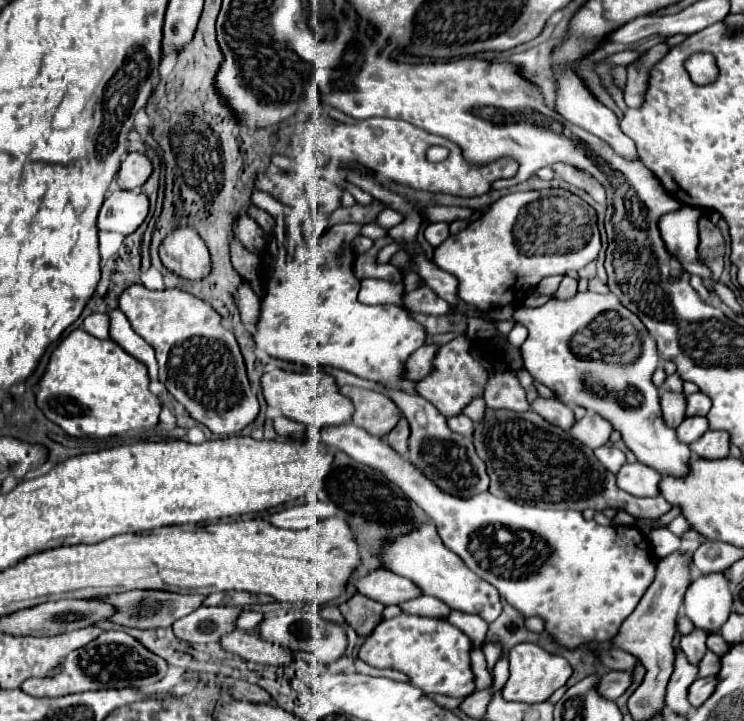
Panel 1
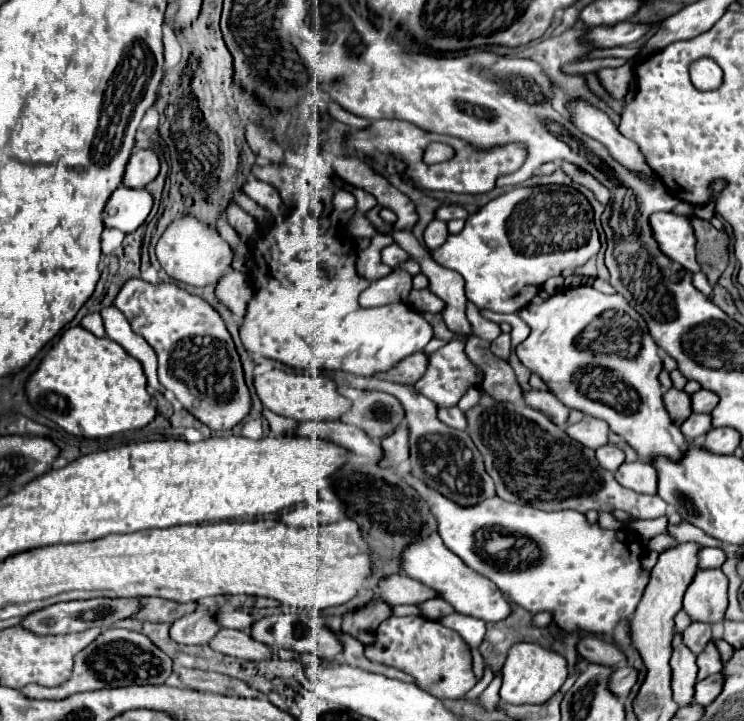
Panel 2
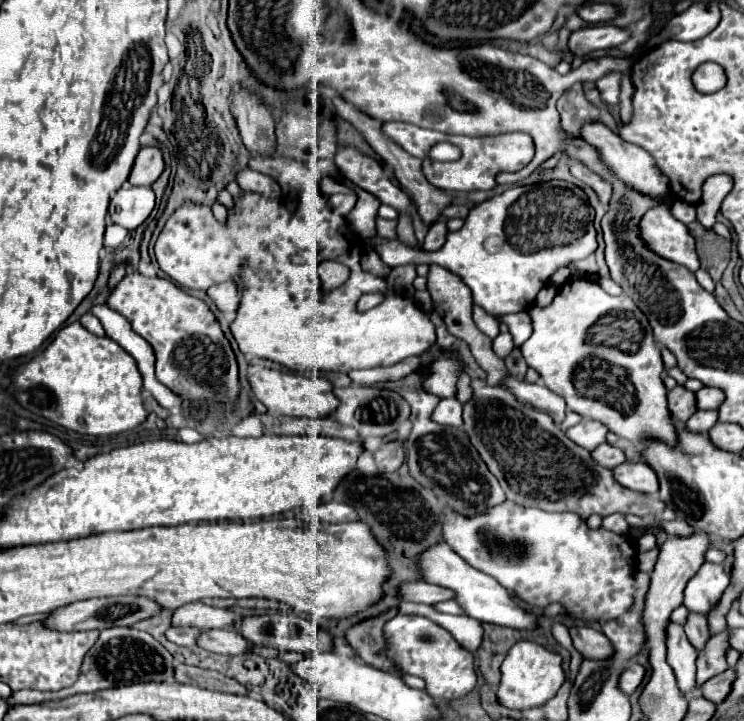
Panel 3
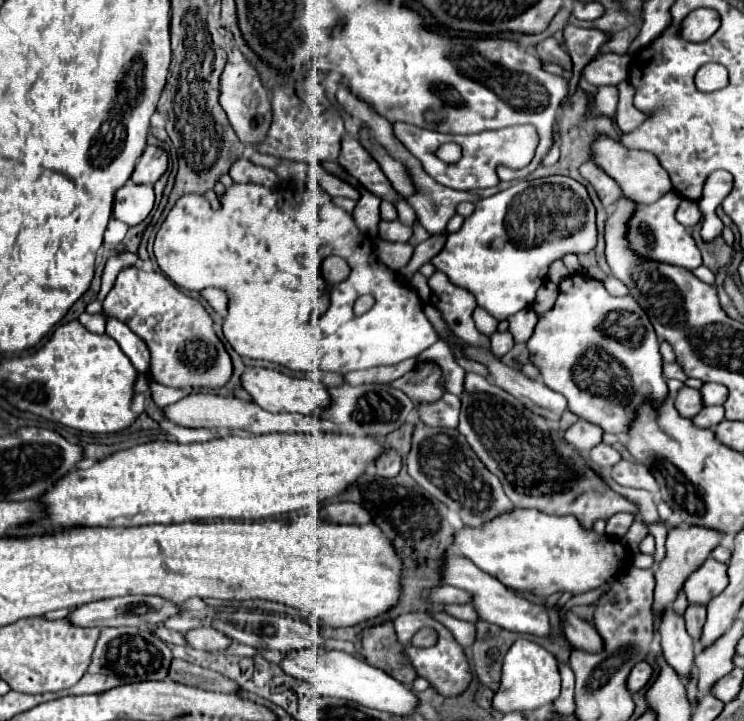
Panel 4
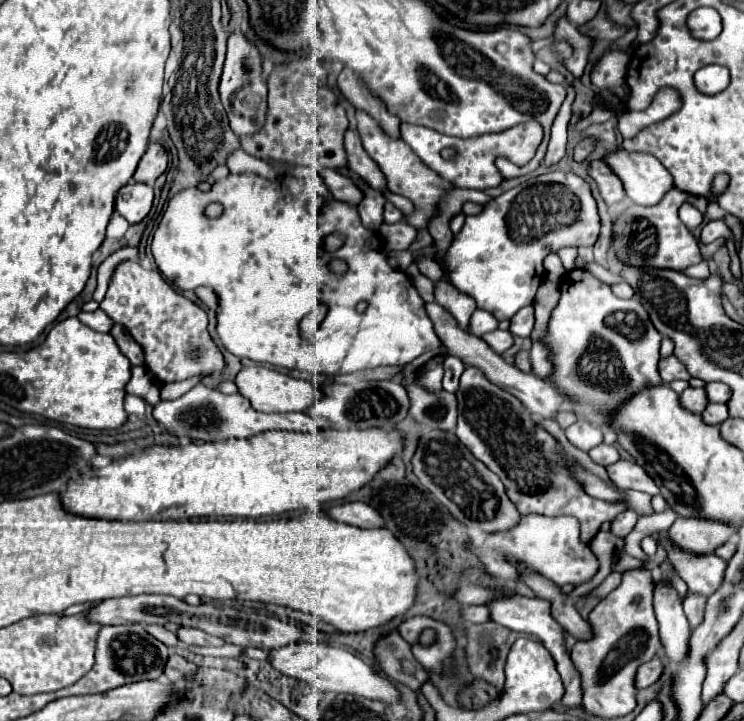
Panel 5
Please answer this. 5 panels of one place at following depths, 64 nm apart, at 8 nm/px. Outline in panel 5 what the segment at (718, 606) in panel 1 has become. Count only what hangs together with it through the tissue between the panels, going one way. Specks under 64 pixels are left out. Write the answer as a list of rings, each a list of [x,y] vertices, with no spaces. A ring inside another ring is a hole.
[[[666,532],[654,534],[654,538],[666,546],[670,564],[680,574],[680,578],[688,584],[688,590],[692,590],[692,594],[704,594],[708,598],[708,594],[714,594],[722,586],[724,566],[728,566],[722,558],[718,558],[716,554],[696,556],[680,548],[674,548],[670,546]]]

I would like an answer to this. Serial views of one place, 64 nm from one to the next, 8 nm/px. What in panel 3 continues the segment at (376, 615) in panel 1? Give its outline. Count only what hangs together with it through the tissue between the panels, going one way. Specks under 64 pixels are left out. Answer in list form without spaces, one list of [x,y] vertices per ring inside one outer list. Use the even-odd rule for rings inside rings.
[[[390,608],[386,610],[384,614],[378,614],[378,616],[372,616],[372,618],[366,618],[358,624],[352,624],[348,630],[346,630],[346,640],[348,644],[356,650],[356,654],[370,666],[376,666],[380,670],[386,670],[386,672],[398,672],[398,668],[386,658],[386,656],[380,656],[384,650],[384,634],[382,634],[382,626],[384,622],[388,622],[392,616],[396,614],[396,608]]]

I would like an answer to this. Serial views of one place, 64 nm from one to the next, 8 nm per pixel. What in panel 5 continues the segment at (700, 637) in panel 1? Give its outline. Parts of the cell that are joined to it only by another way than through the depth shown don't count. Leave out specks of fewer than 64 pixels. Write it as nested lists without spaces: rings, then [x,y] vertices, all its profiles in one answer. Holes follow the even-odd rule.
[[[690,594],[684,600],[684,614],[690,622],[690,628],[696,628],[696,624],[700,624],[700,618],[704,618],[704,606],[706,606],[706,598],[704,596],[696,596]]]

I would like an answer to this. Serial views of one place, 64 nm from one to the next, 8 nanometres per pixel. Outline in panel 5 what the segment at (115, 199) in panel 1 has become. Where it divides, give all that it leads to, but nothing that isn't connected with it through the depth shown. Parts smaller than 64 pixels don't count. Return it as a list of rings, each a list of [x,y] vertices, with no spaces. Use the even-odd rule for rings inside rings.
[[[128,182],[126,186],[120,188],[116,196],[116,212],[124,216],[130,224],[138,224],[150,212],[152,200],[154,192],[148,184]]]

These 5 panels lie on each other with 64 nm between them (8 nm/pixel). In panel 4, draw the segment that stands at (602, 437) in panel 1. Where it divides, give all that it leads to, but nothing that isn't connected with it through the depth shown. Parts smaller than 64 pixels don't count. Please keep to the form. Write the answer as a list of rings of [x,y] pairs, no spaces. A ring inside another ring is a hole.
[[[578,420],[564,432],[564,438],[580,452],[590,452],[596,444],[602,442],[604,430],[588,420]]]

